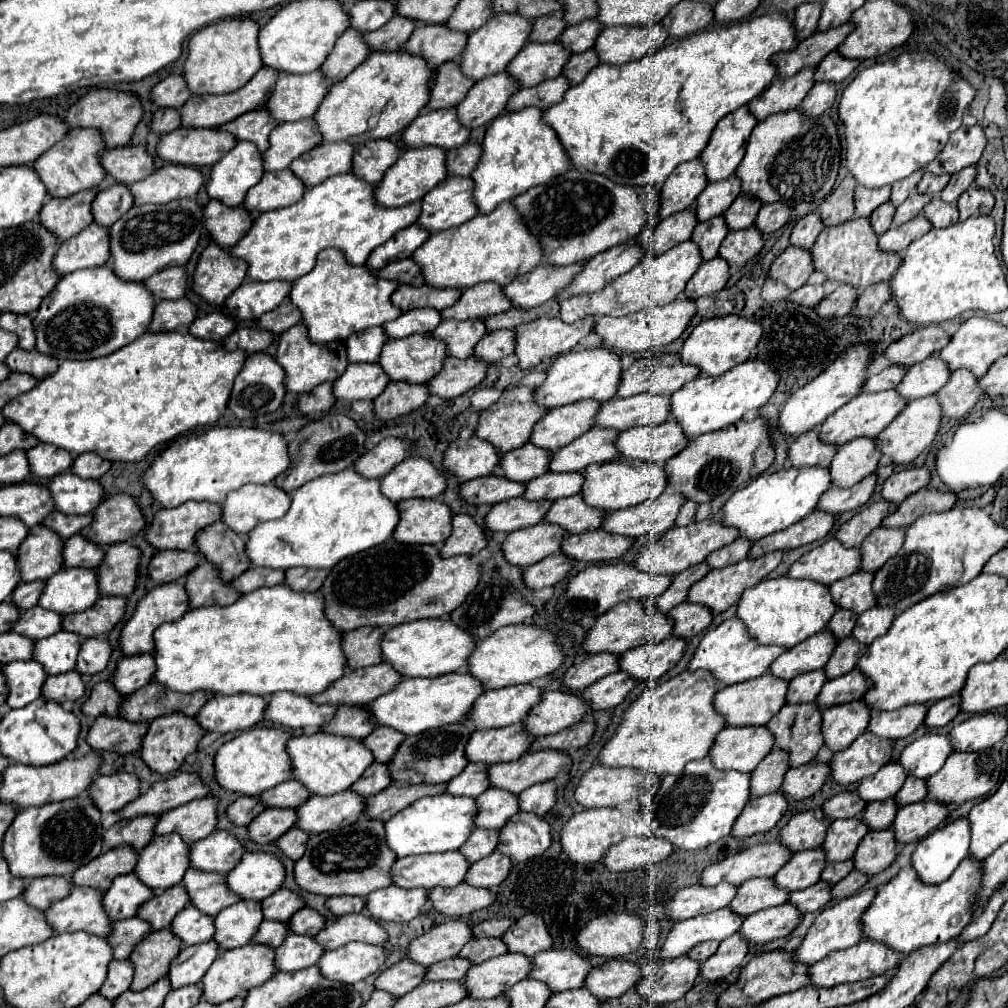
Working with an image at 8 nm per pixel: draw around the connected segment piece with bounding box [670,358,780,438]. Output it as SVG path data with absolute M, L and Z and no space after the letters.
M750 358L742 364L736 364L732 370L724 372L722 376L698 376L696 380L688 382L684 388L672 394L672 408L670 416L682 424L688 438L696 438L700 434L708 434L720 428L726 428L738 422L746 412L758 410L768 402L780 382L778 370L774 370L768 362Z

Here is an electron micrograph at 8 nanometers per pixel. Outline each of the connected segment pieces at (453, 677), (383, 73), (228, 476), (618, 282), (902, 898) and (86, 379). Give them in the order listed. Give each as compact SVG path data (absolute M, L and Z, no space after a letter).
M452 672L436 678L404 678L392 692L376 698L370 708L376 716L378 724L392 726L408 736L420 734L424 730L440 728L452 722L464 722L480 694L484 694L484 686L478 678L468 672Z
M402 48L396 52L372 52L354 72L330 86L314 116L318 130L324 140L350 140L356 146L366 140L390 138L402 132L428 104L430 76L432 68L422 56L408 54Z
M214 426L204 434L176 440L148 468L144 488L164 506L174 508L188 500L224 502L228 492L244 484L268 484L290 466L288 442L280 432L244 428L244 426Z
M692 240L680 242L660 256L646 254L640 264L636 264L630 272L622 274L614 282L610 280L600 292L572 296L572 298L566 298L564 302L560 302L560 306L562 306L560 318L564 322L576 322L584 316L596 316L596 318L600 318L600 316L621 316L616 318L622 318L626 314L632 314L632 312L638 312L644 308L666 306L684 292L686 282L696 274L696 270L700 268L702 262L704 260L702 260L700 248Z
M964 858L954 874L938 886L924 886L910 866L902 868L890 882L876 890L874 900L862 914L862 938L882 942L890 950L896 950L904 956L918 950L920 946L950 942L958 938L964 926L970 922L974 910L976 890L982 878L980 864L980 860Z
M146 332L114 354L94 360L66 360L56 374L44 378L34 390L16 396L4 408L8 422L20 424L26 434L68 450L72 456L96 452L106 460L142 460L156 444L204 424L214 424L228 408L234 378L248 354L230 352L222 342L202 340L190 332Z

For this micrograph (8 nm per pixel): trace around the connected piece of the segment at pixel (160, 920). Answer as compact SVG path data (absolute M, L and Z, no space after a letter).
M178 884L178 886L164 890L162 894L154 896L144 906L140 906L138 916L144 918L146 922L150 922L152 930L162 930L162 928L170 928L174 916L180 910L184 910L188 904L190 904L188 892L184 886Z

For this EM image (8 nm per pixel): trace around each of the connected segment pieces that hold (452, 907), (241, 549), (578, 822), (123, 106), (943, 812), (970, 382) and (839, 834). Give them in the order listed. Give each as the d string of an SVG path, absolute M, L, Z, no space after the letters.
M462 882L456 888L434 888L430 890L430 900L434 904L434 910L438 912L476 912L480 908L490 906L496 900L496 894L492 894L486 888L476 888L466 882Z
M214 522L198 532L196 550L220 568L224 580L234 580L250 568L244 536L230 530L224 522Z
M590 808L590 810L582 810L576 812L566 826L560 832L560 840L562 840L562 848L568 854L568 858L572 858L574 862L600 862L608 848L618 844L622 840L622 828L620 828L620 812L618 808Z
M94 88L90 90L86 96L82 96L70 110L66 116L66 122L70 124L70 128L98 128L104 134L106 146L108 148L118 148L128 144L128 140L132 138L138 122L144 116L144 106L140 102L140 98L132 92L118 92L118 90L106 90L106 88Z
M926 798L922 802L906 804L900 808L900 814L896 814L894 832L900 846L918 842L930 832L934 832L946 818L950 816L950 810L946 804L936 802L934 798Z
M956 370L950 382L938 390L938 398L946 418L962 418L984 396L984 388L978 384L978 376L970 370Z
M838 818L828 828L828 838L824 842L828 862L844 862L854 856L860 840L870 832L862 818Z

